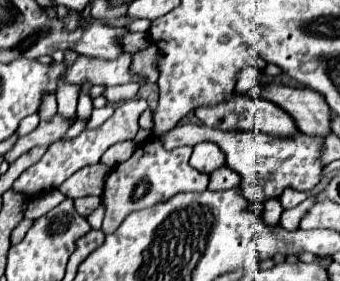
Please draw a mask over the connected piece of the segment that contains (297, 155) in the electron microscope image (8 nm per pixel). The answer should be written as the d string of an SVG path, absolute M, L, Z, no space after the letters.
M181 124L169 130L167 134L151 134L149 138L155 138L163 142L167 148L177 146L195 146L199 142L209 140L214 142L225 152L227 166L235 172L239 172L243 194L249 202L263 204L271 196L279 196L285 188L297 188L297 190L311 190L319 178L323 164L319 162L319 150L323 140L321 138L309 138L303 134L297 134L293 138L273 138L265 134L253 134L245 131L222 131L216 128L197 124Z

